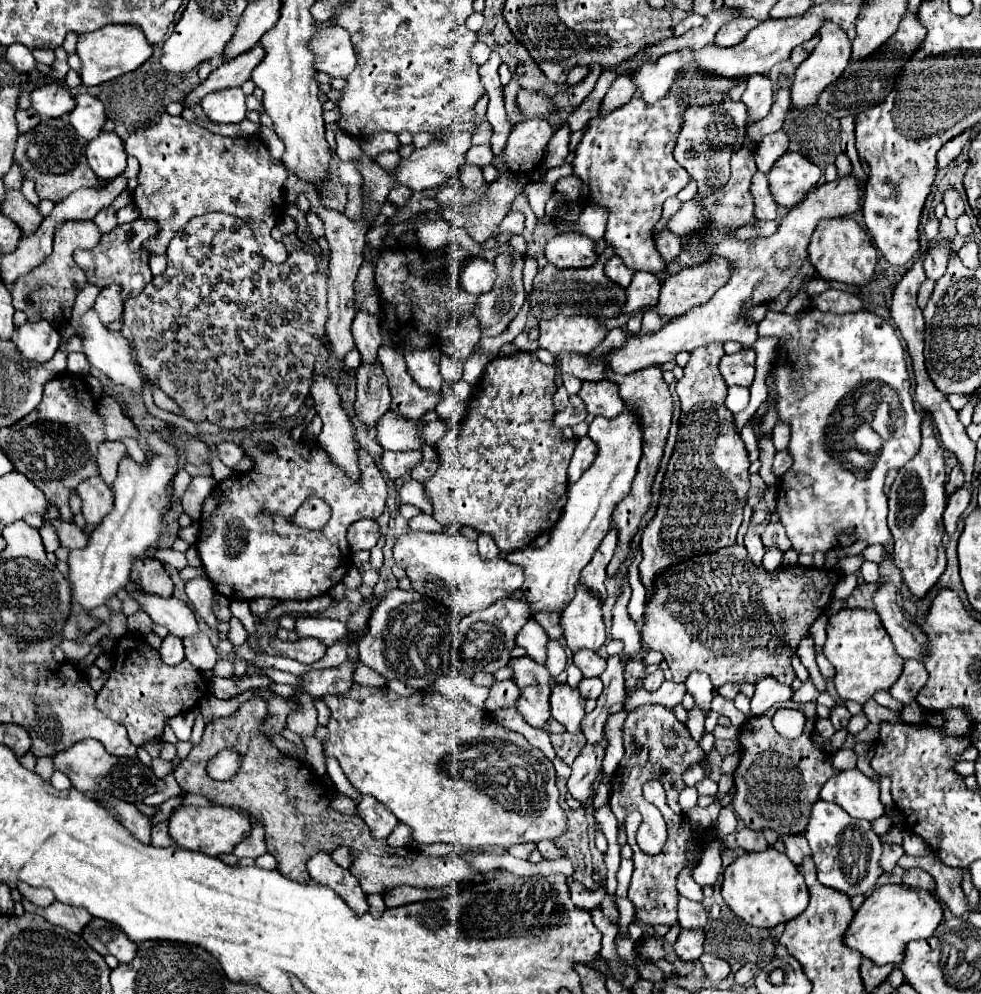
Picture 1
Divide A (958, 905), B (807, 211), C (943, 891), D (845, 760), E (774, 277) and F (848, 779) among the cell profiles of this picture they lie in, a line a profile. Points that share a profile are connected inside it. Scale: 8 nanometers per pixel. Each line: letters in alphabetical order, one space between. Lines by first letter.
A C
B E
D
F

